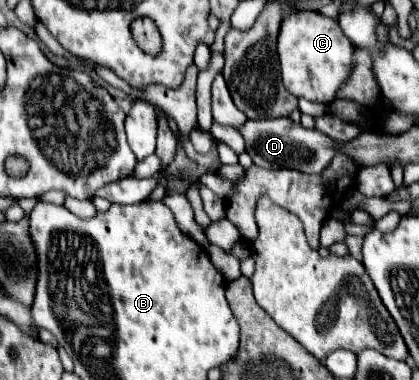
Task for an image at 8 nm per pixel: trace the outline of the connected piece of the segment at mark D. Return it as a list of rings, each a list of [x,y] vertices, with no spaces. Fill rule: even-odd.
[[[267,118],[267,120],[247,120],[239,130],[247,142],[247,152],[253,162],[267,170],[291,168],[305,174],[323,174],[339,150],[339,144],[319,130],[307,130],[291,118]]]

